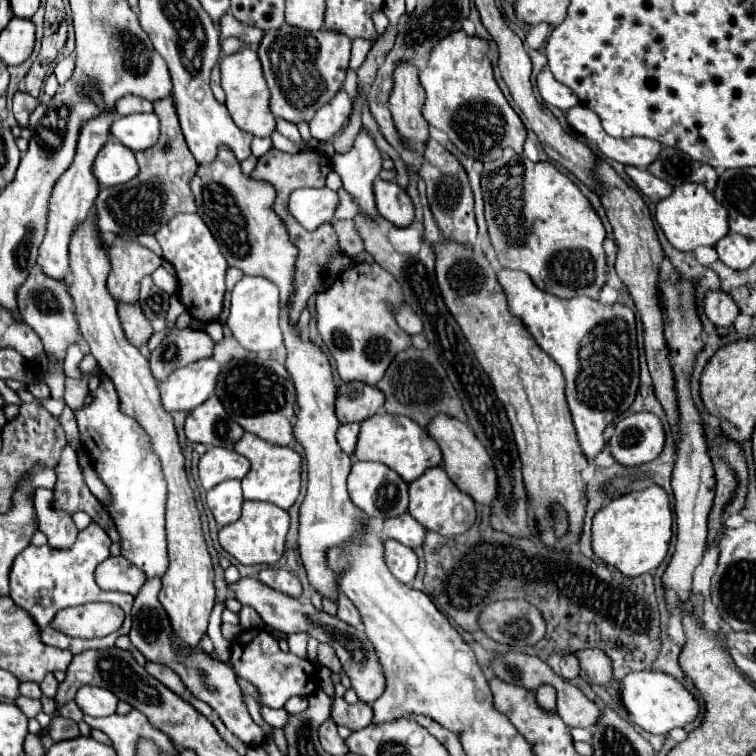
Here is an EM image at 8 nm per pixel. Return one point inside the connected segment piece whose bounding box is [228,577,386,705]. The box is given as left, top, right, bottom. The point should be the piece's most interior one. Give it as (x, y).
(358, 657)

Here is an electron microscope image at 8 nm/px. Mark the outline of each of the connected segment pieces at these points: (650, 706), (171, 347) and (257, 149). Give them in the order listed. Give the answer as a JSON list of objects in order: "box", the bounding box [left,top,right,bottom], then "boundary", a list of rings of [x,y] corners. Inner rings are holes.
[{"box":[620,671,700,735],"boundary":[[[638,671],[624,677],[620,683],[622,701],[630,713],[630,721],[654,735],[666,735],[674,727],[684,727],[698,717],[700,705],[694,695],[672,675],[662,671]]]},{"box":[150,329,214,381],"boundary":[[[172,329],[150,355],[150,369],[158,381],[164,381],[172,371],[212,357],[214,341],[202,329]]]},{"box":[252,137,272,157],"boundary":[[[254,137],[254,141],[252,141],[252,155],[254,157],[262,157],[270,147],[272,147],[270,137]]]}]

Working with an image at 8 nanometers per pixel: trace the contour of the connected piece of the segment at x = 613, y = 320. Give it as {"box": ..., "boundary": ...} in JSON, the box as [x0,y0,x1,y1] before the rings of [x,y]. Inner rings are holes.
{"box":[498,269,638,457],"boundary":[[[500,269],[498,281],[508,295],[508,307],[518,315],[536,343],[560,365],[566,379],[566,399],[586,457],[604,449],[604,429],[632,405],[638,389],[638,347],[634,313],[620,303],[604,305],[590,297],[558,299],[538,289],[522,271]]]}

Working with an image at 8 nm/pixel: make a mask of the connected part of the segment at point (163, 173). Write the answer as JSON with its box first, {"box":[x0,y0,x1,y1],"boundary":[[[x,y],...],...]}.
{"box":[94,99,196,237],"boundary":[[[172,99],[156,101],[154,113],[160,119],[160,137],[150,149],[136,153],[140,173],[124,185],[102,189],[96,197],[94,205],[102,233],[138,237],[142,233],[156,233],[160,225],[168,223],[176,213],[196,213],[196,203],[188,185],[192,173],[196,173],[196,161],[184,145],[184,135],[180,133],[180,121],[176,117]]]}

